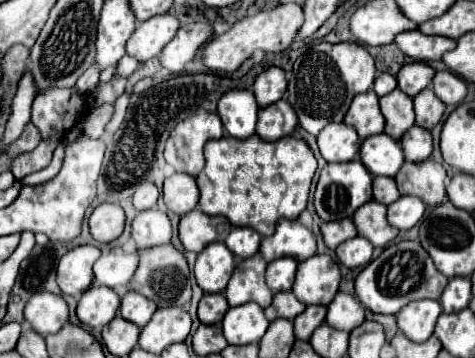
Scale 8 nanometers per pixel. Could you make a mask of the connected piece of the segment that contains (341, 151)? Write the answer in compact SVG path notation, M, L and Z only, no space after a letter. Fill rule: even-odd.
M341 122L341 124L327 124L317 136L317 144L321 156L327 162L349 162L357 156L361 148L361 138L357 136L355 128Z

